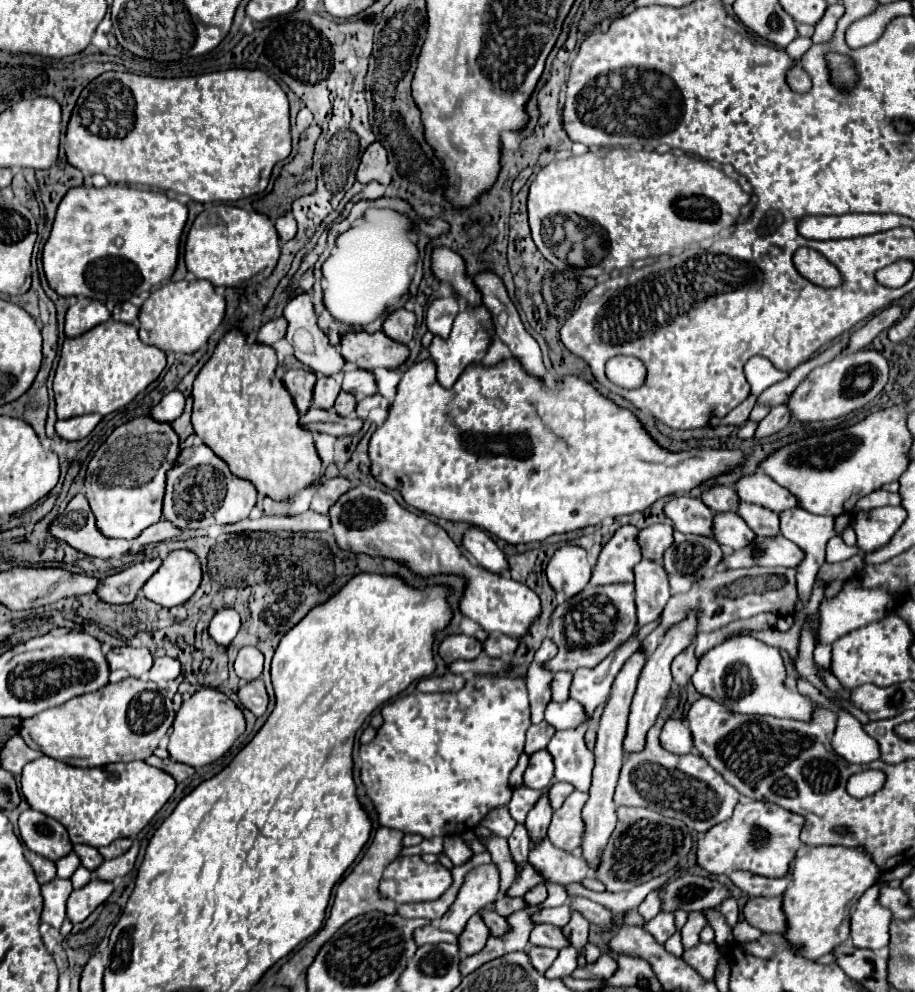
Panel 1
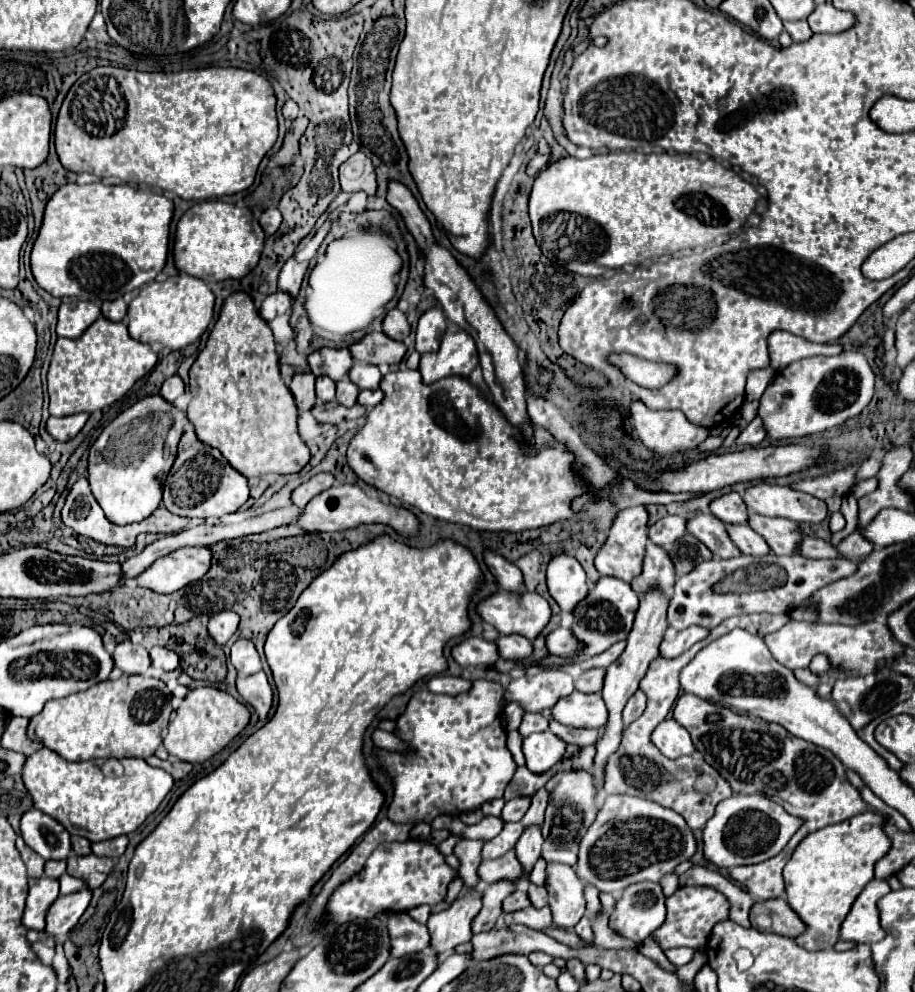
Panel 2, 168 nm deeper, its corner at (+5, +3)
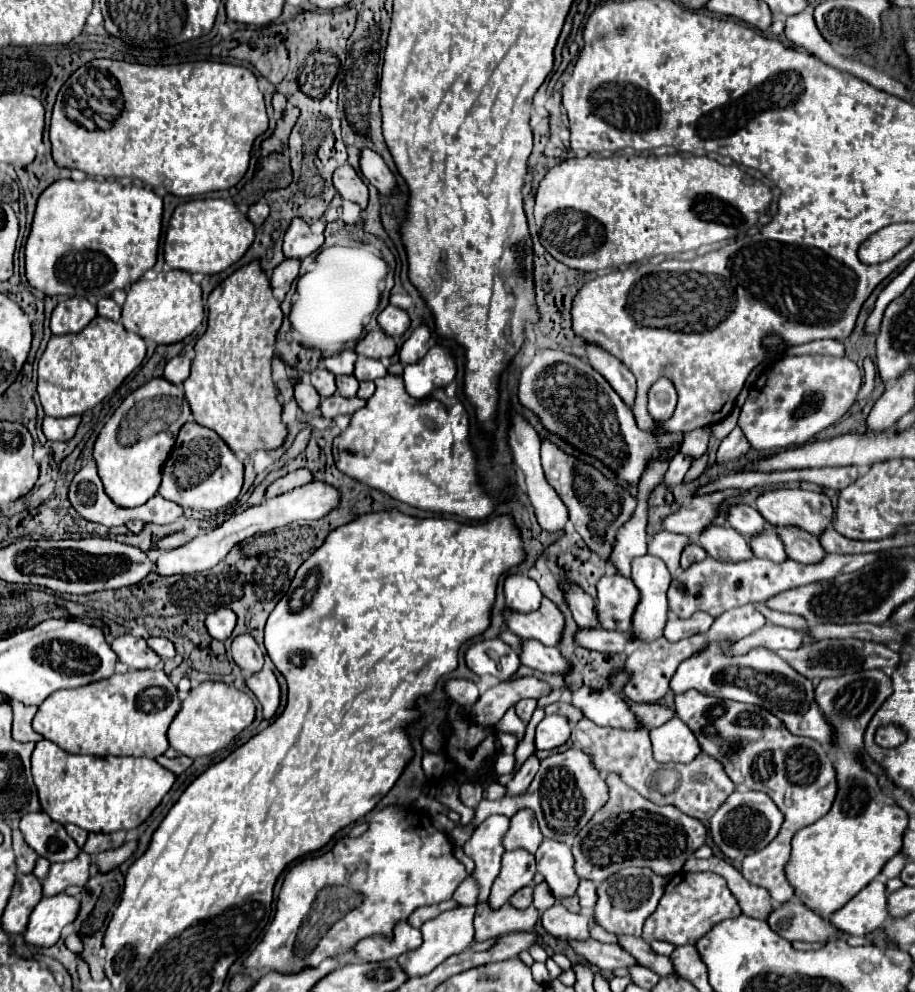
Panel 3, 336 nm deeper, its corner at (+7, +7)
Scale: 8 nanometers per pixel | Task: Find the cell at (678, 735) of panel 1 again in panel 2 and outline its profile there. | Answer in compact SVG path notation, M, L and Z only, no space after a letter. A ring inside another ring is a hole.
M665 719L661 721L653 735L651 735L655 747L669 759L677 759L683 755L695 753L695 747L691 743L691 737L685 727L681 727L675 719Z

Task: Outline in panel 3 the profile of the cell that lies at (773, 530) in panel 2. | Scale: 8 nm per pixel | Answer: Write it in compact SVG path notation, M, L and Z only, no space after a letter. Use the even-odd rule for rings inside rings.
M767 523L767 529L773 529L779 535L779 539L785 545L787 557L793 561L813 563L813 561L821 561L821 557L825 557L825 551L819 545L819 539L811 533L805 533L805 529L795 529L793 525L777 529L769 523Z

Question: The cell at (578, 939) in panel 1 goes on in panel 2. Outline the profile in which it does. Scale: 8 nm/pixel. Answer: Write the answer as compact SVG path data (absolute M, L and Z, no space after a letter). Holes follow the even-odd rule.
M549 861L545 889L549 891L549 909L553 923L573 929L585 913L585 883L577 877L571 865Z

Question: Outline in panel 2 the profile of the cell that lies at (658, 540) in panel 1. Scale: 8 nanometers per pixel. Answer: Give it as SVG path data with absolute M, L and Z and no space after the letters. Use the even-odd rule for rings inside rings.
M679 515L663 517L649 529L649 539L661 547L669 547L687 533L687 519Z

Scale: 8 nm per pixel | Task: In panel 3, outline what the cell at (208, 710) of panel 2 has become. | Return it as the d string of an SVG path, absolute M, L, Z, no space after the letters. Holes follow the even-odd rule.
M205 681L189 691L187 699L183 701L179 713L175 715L167 731L167 739L169 739L169 745L181 755L187 755L193 759L211 755L217 749L225 747L247 725L251 725L253 717L255 717L255 703L247 693L237 691L235 687L229 687L225 683Z

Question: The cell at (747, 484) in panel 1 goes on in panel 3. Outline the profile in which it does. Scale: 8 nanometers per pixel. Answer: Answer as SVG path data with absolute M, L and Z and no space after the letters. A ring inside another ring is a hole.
M773 489L757 497L757 511L771 525L797 525L821 535L833 521L833 505L825 493L803 489Z

